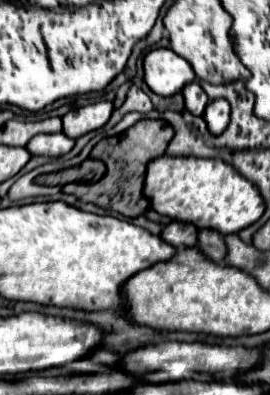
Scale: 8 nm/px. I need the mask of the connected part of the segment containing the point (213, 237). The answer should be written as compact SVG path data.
M200 230L200 236L198 236L198 248L208 256L212 258L214 262L224 262L226 256L228 256L228 246L224 242L224 236L216 230Z

